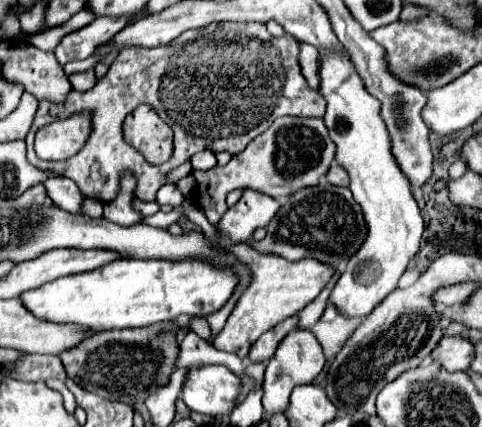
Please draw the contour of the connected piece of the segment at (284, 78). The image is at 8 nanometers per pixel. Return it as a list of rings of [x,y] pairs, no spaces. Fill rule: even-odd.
[[[214,23],[204,29],[184,31],[172,43],[162,47],[130,47],[120,51],[108,67],[108,73],[98,77],[90,91],[70,91],[64,105],[52,105],[48,101],[38,105],[34,123],[26,135],[28,161],[40,169],[54,169],[68,175],[86,197],[102,203],[116,199],[120,177],[124,171],[130,171],[136,177],[134,195],[142,201],[154,201],[156,191],[168,183],[168,171],[176,169],[198,151],[210,149],[214,153],[228,151],[236,155],[282,115],[324,117],[324,97],[312,91],[300,73],[300,41],[292,39],[292,35],[272,37],[262,23],[254,23],[254,39],[262,43],[260,47],[260,43],[244,39],[240,31],[244,31],[244,23],[230,23],[230,39],[224,41],[224,23]],[[142,103],[154,107],[166,123],[172,123],[174,155],[164,165],[150,165],[142,153],[124,141],[122,123],[126,115]],[[82,109],[88,109],[94,115],[94,129],[88,143],[66,161],[38,159],[34,153],[34,133],[52,121],[66,119]]]

